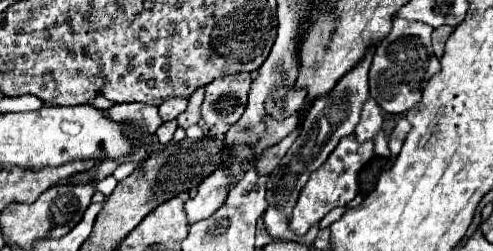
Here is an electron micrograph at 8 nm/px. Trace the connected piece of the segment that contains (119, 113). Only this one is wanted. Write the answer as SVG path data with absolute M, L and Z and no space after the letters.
M132 102L132 104L114 104L110 110L106 110L106 118L114 120L114 122L130 124L132 126L132 128L128 128L130 132L142 130L146 134L154 134L158 130L158 126L162 124L156 106L138 104L138 102Z

